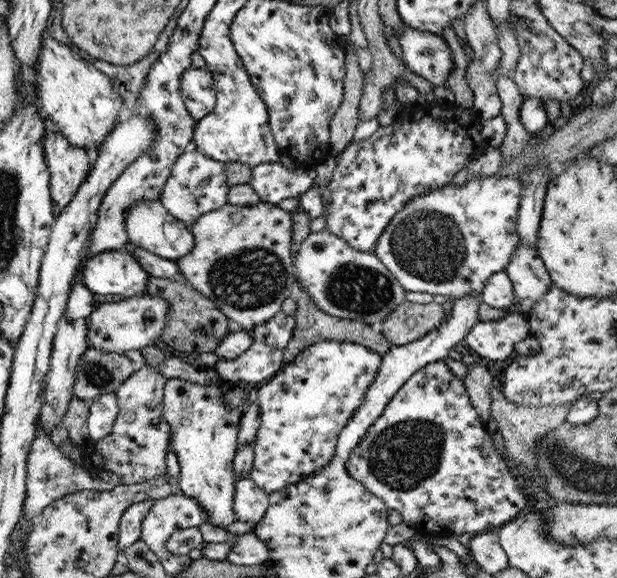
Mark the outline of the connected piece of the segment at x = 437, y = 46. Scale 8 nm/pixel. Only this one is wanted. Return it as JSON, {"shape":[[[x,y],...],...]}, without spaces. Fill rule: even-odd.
{"shape":[[[401,25],[401,30],[395,29],[397,44],[405,66],[427,80],[431,89],[446,87],[447,76],[454,69],[453,53],[443,37],[419,31],[411,25]]]}

